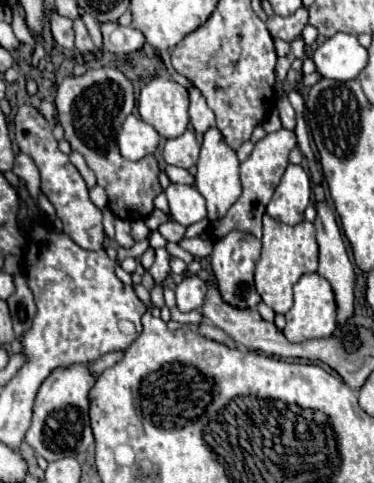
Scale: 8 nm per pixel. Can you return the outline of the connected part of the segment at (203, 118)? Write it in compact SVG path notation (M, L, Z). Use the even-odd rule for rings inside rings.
M196 87L188 89L188 99L190 99L190 111L188 111L190 113L190 123L192 123L196 133L204 133L208 127L216 125L214 113L206 105L204 95L200 93L200 89L196 89Z

